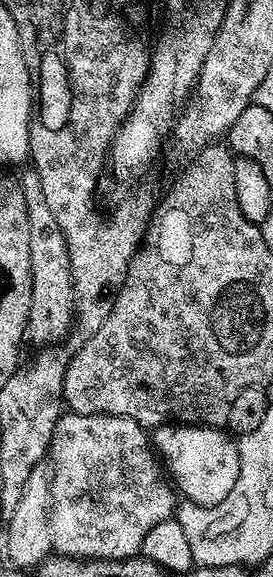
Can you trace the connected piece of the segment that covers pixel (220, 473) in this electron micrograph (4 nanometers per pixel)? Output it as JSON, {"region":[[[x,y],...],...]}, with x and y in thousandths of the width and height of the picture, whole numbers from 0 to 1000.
{"region":[[[619,735],[568,740],[549,764],[641,847],[685,868],[718,877],[780,877],[828,867],[857,846],[879,816],[879,776],[817,744],[729,735]]]}

